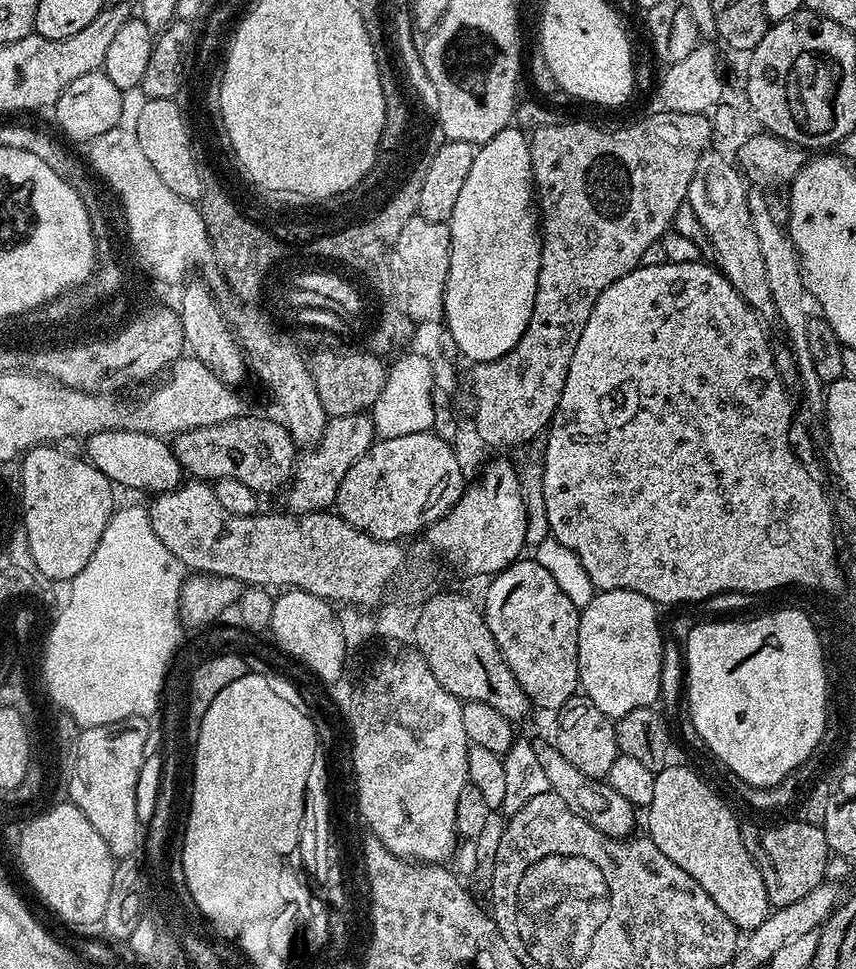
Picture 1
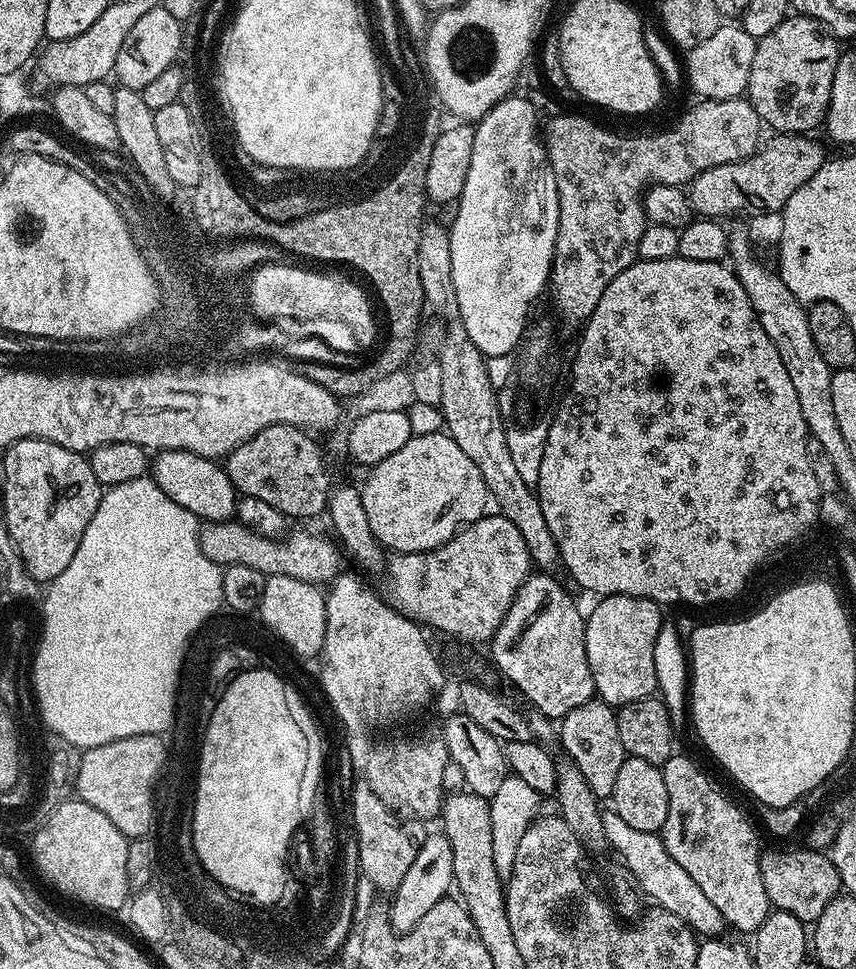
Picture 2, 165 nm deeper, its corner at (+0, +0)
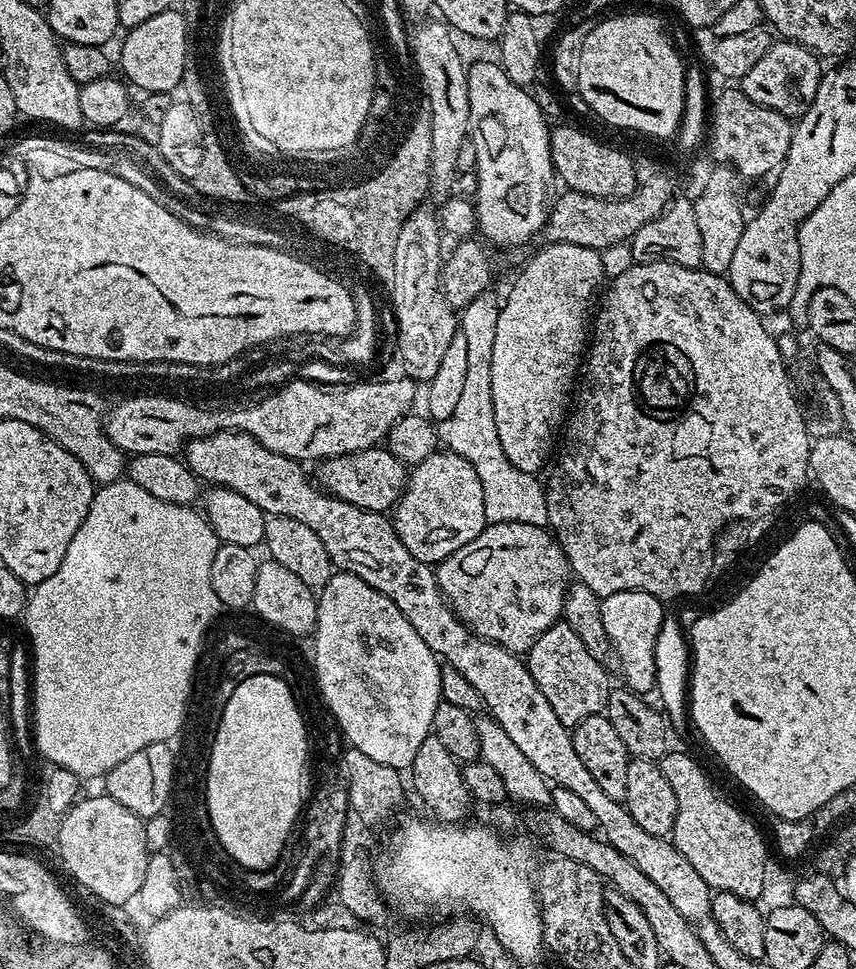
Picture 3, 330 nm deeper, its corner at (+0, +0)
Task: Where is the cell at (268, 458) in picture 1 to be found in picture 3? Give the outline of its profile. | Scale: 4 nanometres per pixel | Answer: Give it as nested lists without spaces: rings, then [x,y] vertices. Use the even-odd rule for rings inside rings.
[[[384,446],[331,456],[329,460],[319,461],[317,468],[320,469],[315,479],[319,487],[328,495],[337,496],[342,502],[350,502],[350,506],[358,506],[364,512],[387,513],[395,509],[408,484],[409,469]]]

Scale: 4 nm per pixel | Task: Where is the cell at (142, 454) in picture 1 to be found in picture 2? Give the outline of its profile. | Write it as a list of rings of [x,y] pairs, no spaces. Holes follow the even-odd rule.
[[[186,450],[157,451],[155,456],[150,464],[150,476],[162,490],[162,494],[178,502],[178,506],[190,510],[190,514],[194,514],[201,522],[231,520],[235,517],[238,493],[230,482],[227,467]]]

